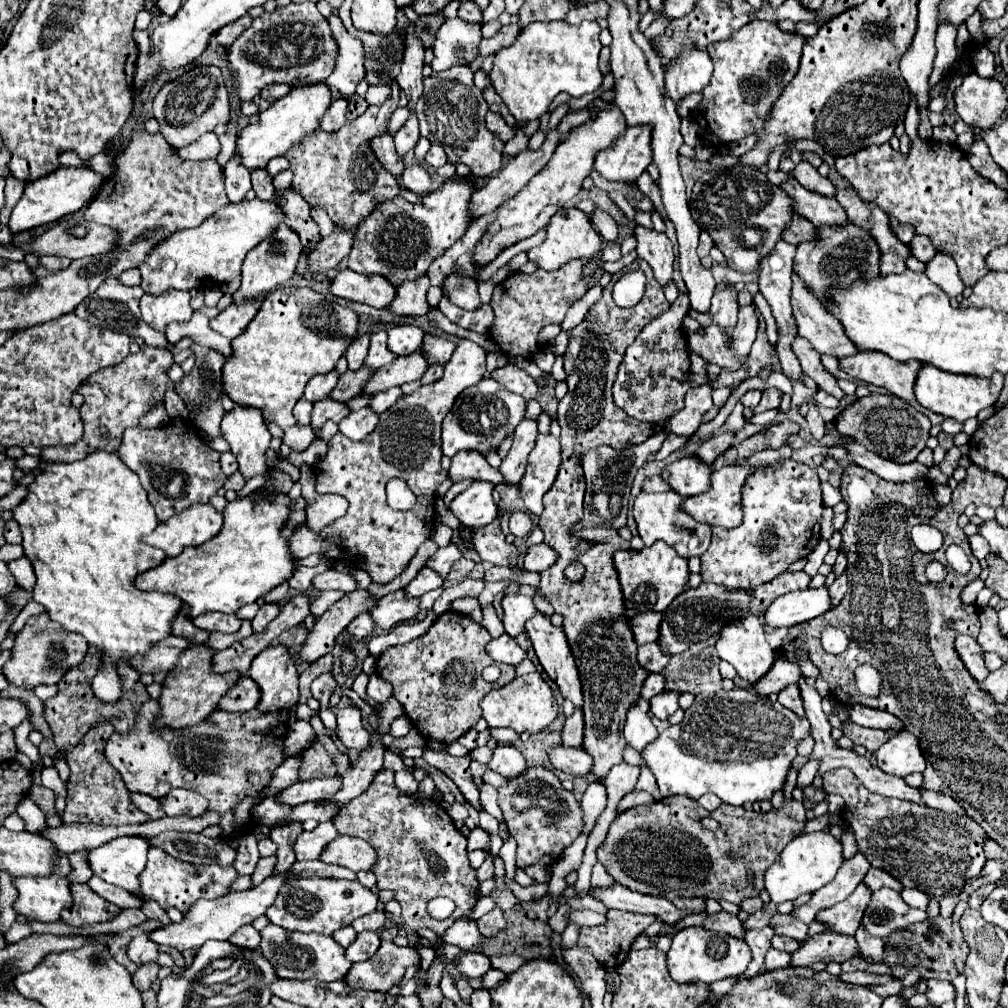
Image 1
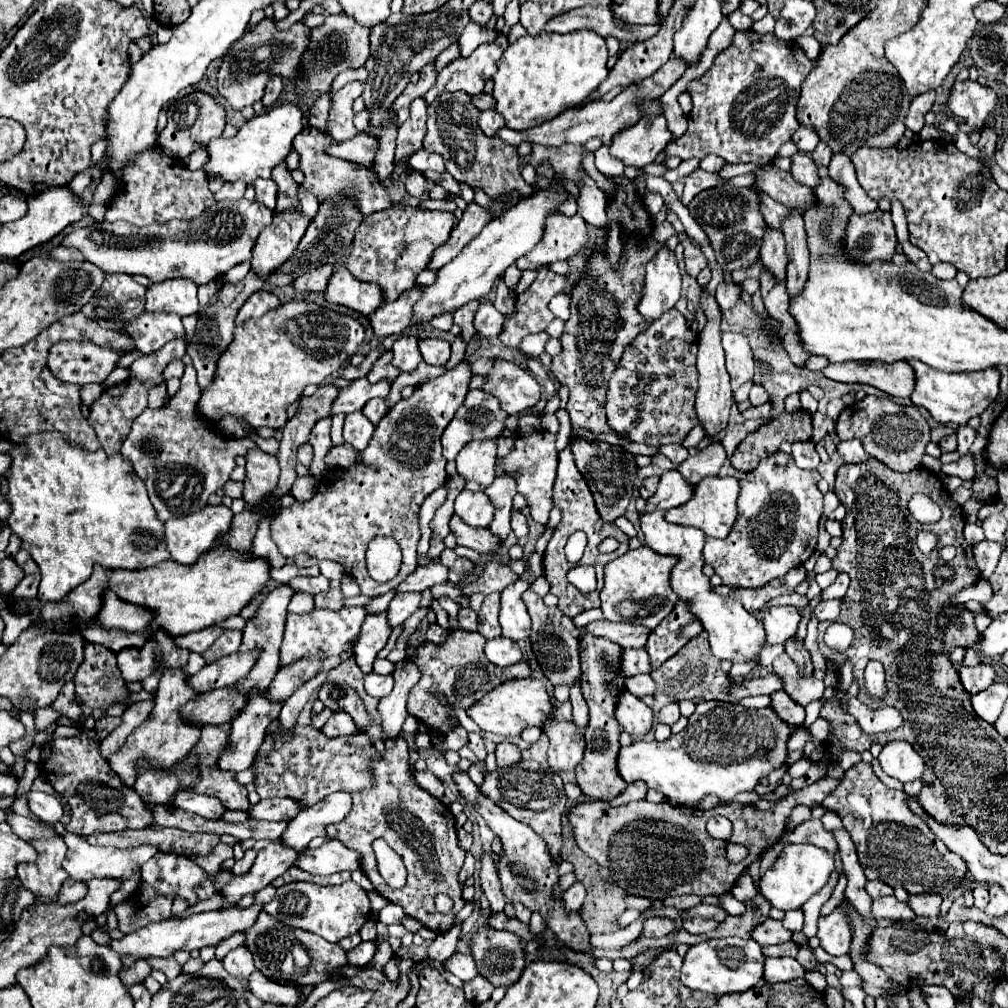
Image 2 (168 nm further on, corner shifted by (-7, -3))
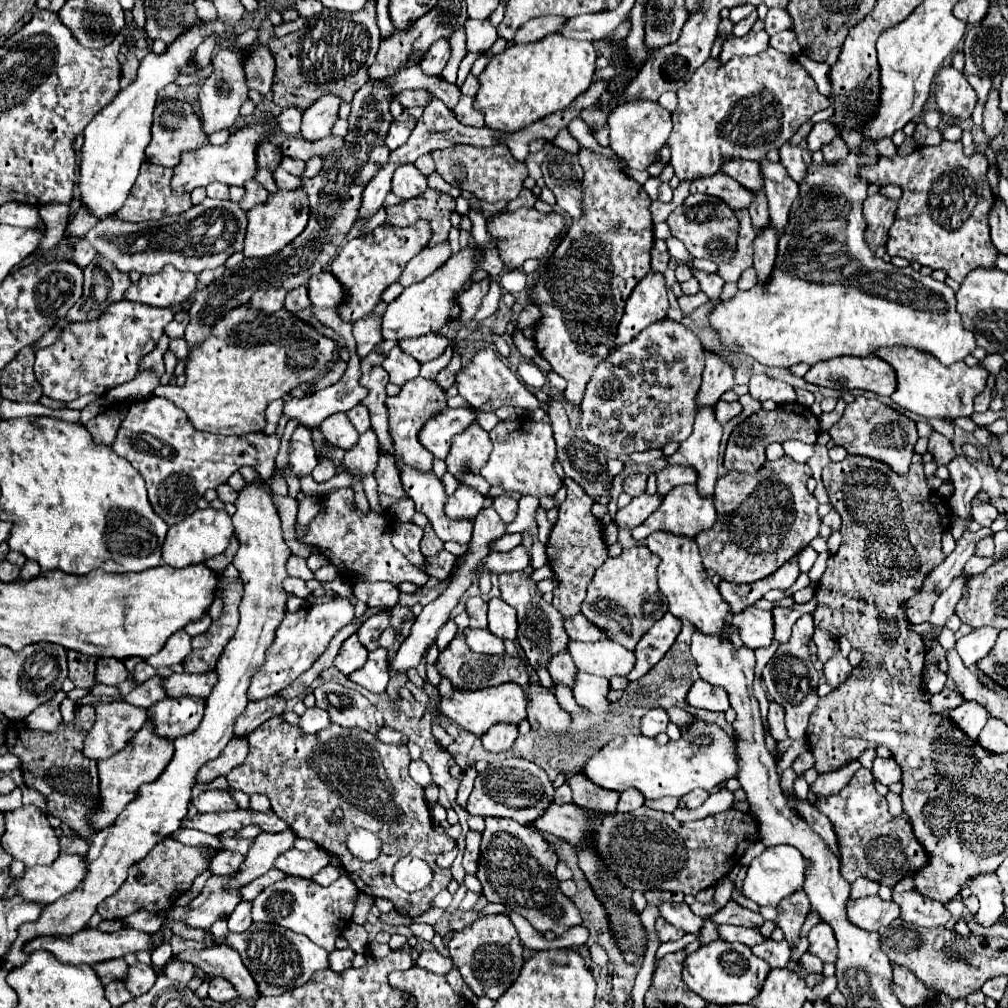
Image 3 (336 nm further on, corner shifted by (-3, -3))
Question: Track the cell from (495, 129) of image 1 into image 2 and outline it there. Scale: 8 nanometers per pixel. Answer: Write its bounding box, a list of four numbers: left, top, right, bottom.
[477,109,505,135]

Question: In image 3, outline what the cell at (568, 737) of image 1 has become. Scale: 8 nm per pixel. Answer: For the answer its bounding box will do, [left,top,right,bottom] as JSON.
[549,651,577,689]

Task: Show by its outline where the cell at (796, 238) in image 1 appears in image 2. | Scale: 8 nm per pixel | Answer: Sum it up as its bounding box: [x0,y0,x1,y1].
[759,191,789,229]

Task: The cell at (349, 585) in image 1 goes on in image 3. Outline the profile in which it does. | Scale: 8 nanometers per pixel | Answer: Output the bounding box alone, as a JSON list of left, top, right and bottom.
[283,577,311,599]

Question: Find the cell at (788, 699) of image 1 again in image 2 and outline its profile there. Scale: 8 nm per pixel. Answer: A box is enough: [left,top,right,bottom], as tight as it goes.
[771,689,805,727]

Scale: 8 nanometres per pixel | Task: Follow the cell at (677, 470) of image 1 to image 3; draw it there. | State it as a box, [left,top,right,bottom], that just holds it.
[615,493,663,527]

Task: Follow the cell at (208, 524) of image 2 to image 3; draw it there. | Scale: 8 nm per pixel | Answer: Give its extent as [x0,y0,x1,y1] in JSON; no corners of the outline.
[163,507,233,567]

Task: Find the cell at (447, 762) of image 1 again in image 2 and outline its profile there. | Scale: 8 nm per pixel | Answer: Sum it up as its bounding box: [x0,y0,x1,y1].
[453,771,589,949]

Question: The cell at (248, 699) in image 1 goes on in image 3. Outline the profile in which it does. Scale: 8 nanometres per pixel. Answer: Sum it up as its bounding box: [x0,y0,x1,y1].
[149,697,205,739]

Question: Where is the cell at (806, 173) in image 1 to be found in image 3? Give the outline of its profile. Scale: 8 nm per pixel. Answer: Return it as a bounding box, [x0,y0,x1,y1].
[779,143,811,183]

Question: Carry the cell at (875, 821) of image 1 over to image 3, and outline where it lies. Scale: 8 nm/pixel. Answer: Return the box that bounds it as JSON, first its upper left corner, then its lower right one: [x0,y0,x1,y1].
[817,767,929,887]

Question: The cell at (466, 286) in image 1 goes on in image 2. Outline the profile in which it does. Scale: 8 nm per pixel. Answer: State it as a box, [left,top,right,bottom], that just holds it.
[475,303,503,337]

